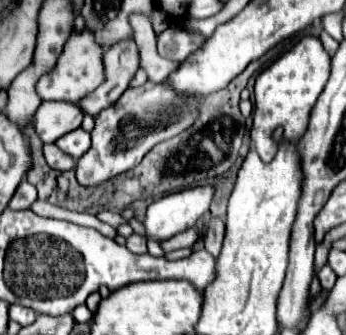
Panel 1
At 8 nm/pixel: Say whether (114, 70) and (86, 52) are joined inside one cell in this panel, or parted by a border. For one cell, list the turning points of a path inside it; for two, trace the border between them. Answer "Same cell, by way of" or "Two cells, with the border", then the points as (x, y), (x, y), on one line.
Two cells, with the border (76, 104), (79, 99), (82, 99), (91, 91), (94, 91), (94, 88), (104, 83), (104, 67), (102, 64), (104, 50)

